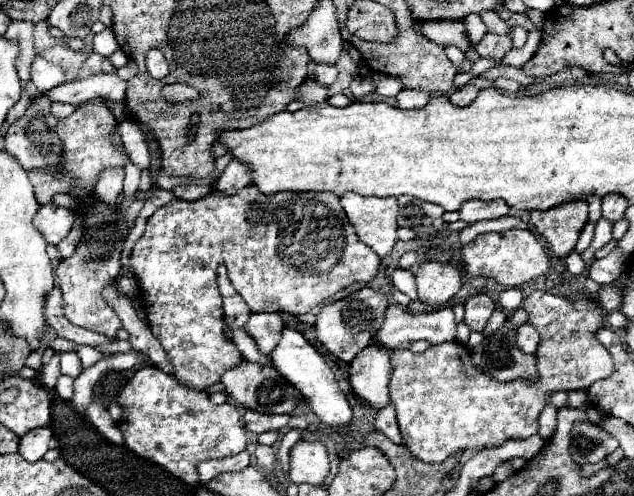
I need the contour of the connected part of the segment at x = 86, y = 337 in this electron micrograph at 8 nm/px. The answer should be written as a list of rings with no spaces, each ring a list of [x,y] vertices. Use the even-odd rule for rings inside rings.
[[[55,287],[49,297],[47,297],[47,305],[45,305],[45,317],[47,323],[55,329],[55,333],[63,339],[75,341],[79,345],[91,345],[91,347],[101,347],[101,345],[109,345],[113,339],[109,339],[107,335],[71,325],[69,319],[63,313],[63,297],[61,297],[61,289]]]

